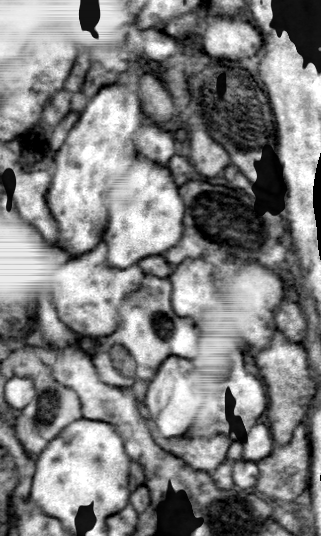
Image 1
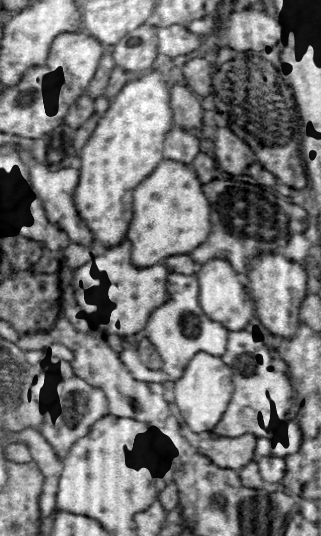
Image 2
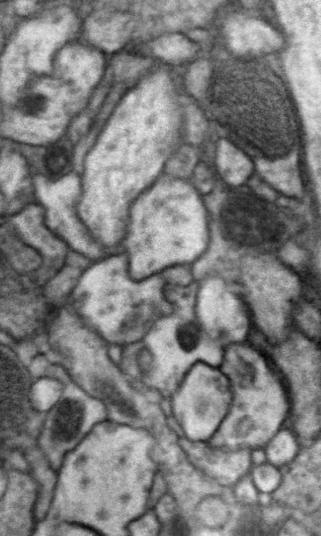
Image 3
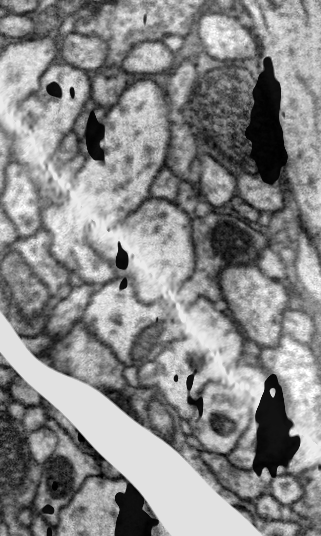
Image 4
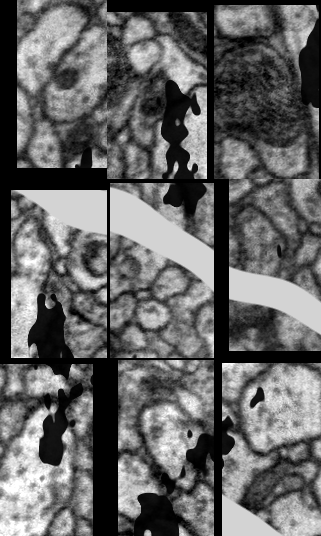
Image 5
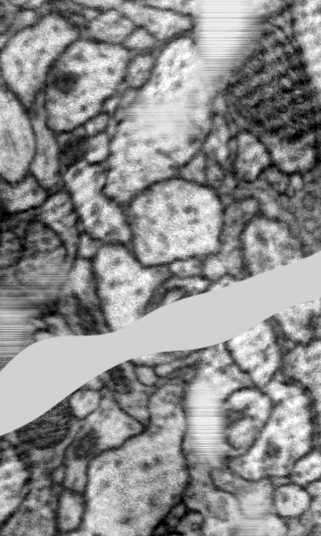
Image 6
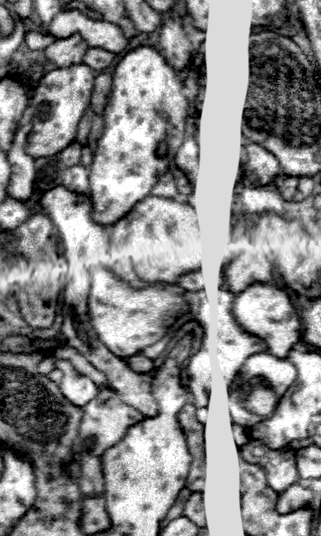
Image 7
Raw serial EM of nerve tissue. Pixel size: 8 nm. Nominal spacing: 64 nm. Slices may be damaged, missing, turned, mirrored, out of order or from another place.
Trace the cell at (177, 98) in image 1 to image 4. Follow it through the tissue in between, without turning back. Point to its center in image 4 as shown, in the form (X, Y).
(181, 80)

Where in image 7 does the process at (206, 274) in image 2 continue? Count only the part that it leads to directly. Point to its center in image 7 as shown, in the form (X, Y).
(265, 310)

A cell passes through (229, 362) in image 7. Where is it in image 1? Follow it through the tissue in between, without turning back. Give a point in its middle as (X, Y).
(147, 326)

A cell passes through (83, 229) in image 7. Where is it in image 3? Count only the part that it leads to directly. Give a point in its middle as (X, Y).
(59, 197)

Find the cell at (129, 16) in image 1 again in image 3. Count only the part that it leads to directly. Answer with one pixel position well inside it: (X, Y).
(109, 31)

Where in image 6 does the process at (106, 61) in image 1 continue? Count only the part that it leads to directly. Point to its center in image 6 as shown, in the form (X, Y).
(142, 65)

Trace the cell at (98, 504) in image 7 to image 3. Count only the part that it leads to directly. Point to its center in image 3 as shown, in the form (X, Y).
(39, 468)

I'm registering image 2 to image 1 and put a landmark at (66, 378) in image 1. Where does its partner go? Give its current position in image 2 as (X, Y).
(94, 375)

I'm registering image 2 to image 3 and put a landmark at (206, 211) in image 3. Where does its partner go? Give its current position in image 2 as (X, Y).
(206, 201)

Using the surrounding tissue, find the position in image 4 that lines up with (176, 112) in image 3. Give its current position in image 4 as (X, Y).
(161, 127)

